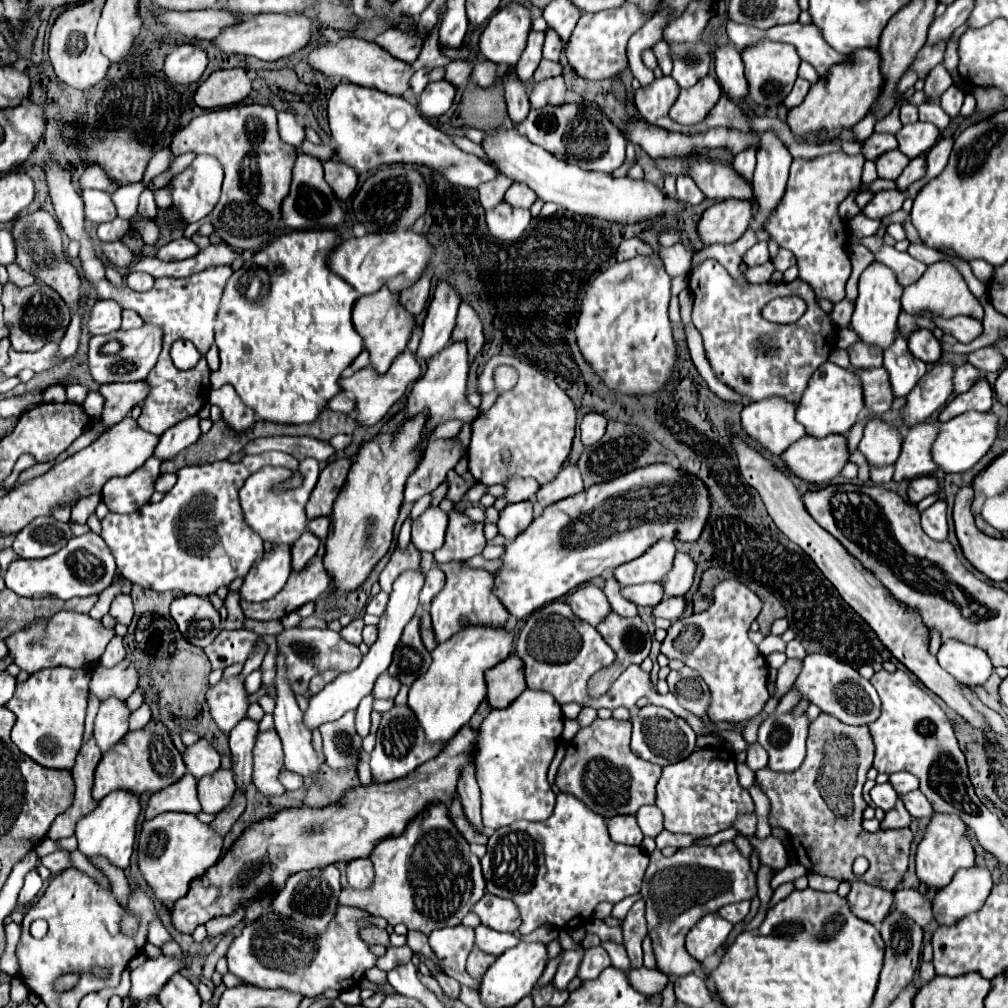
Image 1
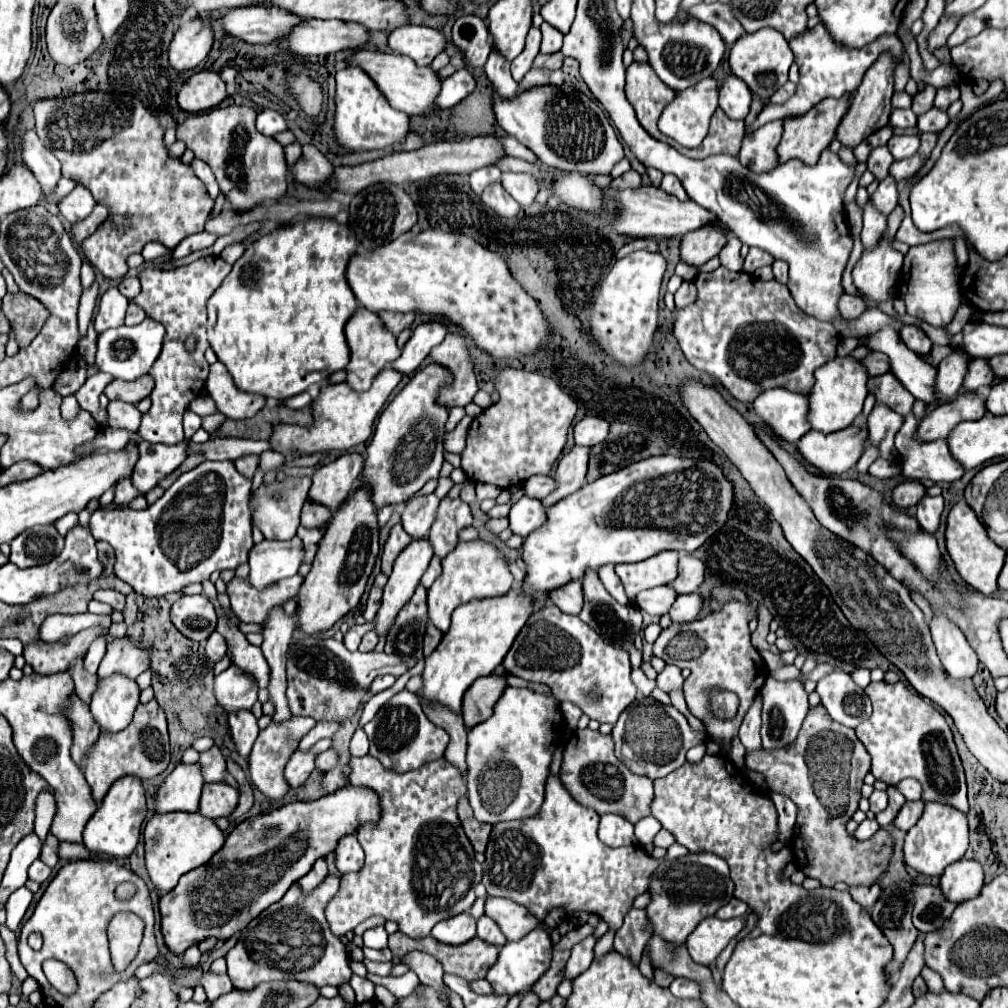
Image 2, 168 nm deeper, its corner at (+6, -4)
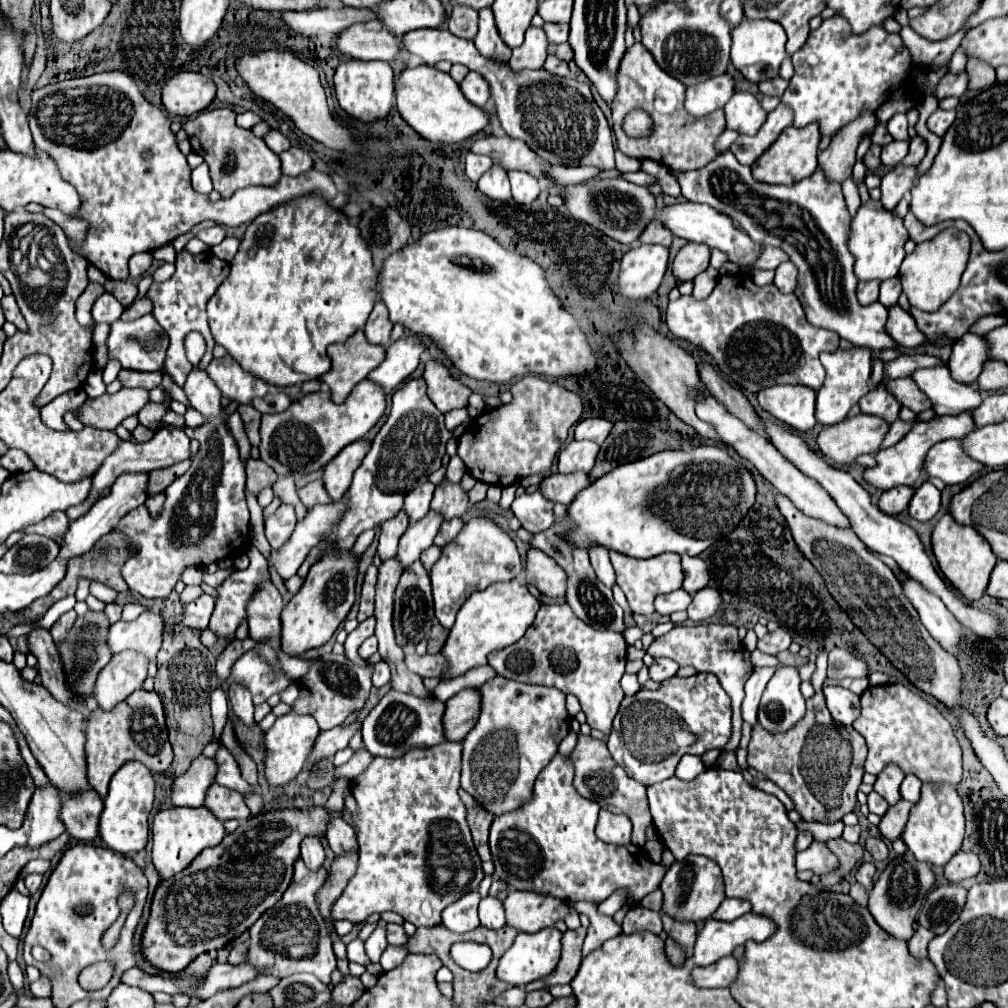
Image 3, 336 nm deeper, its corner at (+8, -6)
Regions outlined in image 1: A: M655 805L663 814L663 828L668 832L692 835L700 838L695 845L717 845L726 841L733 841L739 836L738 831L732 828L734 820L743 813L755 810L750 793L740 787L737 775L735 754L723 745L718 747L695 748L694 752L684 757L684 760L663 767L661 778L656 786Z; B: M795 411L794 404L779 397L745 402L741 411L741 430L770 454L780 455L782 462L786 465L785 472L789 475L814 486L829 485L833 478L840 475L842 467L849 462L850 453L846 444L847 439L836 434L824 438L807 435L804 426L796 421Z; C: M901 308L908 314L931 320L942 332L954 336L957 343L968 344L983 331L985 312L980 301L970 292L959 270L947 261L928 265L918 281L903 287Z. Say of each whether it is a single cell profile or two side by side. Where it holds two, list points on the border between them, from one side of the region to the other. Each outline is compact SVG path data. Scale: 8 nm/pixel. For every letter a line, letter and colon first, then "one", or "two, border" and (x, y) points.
A: two, border (731, 827), (707, 834), (701, 839)
B: two, border (807, 435), (803, 435), (792, 443), (781, 455)
C: two, border (915, 314), (922, 309), (928, 309), (943, 317), (968, 315), (982, 323)

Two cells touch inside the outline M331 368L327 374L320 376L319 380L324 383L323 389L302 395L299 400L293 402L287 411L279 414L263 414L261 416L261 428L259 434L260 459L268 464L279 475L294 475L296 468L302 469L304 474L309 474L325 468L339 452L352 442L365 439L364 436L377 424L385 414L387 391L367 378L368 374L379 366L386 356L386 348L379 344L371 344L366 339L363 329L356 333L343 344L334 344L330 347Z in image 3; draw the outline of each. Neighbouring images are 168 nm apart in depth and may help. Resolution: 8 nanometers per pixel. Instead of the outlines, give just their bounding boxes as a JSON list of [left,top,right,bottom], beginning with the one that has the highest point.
[[319,329,386,404],[259,379,387,475]]

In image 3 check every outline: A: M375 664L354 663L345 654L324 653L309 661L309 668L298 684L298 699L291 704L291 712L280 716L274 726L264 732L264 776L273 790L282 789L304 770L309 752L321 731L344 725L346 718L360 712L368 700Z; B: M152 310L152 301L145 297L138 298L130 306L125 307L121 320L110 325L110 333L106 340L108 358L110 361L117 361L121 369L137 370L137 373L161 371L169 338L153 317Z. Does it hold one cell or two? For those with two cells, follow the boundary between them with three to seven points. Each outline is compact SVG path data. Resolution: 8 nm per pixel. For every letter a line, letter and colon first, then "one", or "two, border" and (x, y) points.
A: two, border (290, 712), (310, 714), (320, 731)
B: two, border (151, 313), (146, 313), (130, 321), (121, 320)

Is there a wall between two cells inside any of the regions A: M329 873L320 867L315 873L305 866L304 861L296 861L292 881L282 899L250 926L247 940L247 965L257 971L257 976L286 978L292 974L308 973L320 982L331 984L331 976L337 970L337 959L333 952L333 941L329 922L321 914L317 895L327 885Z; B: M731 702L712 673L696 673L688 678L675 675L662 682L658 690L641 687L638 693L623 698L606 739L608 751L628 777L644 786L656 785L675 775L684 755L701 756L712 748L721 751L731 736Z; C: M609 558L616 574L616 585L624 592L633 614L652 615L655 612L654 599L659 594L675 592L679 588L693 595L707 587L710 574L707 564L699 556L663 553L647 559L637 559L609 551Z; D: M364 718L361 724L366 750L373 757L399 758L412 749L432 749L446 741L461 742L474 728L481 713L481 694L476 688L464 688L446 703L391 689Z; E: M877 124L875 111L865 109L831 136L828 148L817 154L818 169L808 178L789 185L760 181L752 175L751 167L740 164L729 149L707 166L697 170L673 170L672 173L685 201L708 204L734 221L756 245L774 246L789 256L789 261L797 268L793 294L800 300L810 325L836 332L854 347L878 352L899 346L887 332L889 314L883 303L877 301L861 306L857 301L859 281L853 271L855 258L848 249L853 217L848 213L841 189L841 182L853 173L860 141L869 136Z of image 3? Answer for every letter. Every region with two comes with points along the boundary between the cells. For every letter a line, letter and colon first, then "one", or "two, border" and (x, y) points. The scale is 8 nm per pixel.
A: one
B: one
C: two, border (681, 555), (680, 567), (683, 573), (681, 587)
D: two, border (445, 703), (442, 724), (443, 733), (447, 740)
E: two, border (819, 166), (832, 180), (840, 183)

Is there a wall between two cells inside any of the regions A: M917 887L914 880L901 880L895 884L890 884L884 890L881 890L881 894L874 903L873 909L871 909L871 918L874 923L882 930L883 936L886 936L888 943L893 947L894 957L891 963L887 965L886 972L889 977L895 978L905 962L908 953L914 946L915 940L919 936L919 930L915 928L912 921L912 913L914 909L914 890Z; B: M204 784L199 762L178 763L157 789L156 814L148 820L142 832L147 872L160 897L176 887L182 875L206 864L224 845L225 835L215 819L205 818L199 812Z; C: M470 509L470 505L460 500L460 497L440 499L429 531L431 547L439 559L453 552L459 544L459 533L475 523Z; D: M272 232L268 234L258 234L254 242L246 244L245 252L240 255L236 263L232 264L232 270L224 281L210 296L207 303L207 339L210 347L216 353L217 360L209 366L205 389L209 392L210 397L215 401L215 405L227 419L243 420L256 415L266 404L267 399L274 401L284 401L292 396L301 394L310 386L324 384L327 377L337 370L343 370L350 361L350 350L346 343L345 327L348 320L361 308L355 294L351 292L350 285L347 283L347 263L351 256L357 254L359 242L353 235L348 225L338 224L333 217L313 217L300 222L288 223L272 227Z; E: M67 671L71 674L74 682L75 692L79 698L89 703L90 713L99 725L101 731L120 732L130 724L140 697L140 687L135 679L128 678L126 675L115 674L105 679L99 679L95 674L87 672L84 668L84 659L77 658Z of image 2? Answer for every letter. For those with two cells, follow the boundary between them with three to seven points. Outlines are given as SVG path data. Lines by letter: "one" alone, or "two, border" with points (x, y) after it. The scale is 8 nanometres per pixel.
A: one
B: two, border (198, 812), (176, 810), (156, 813)
C: one
D: two, border (218, 361), (225, 365), (239, 389), (267, 398)
E: two, border (98, 678), (95, 688), (90, 694), (89, 702)

